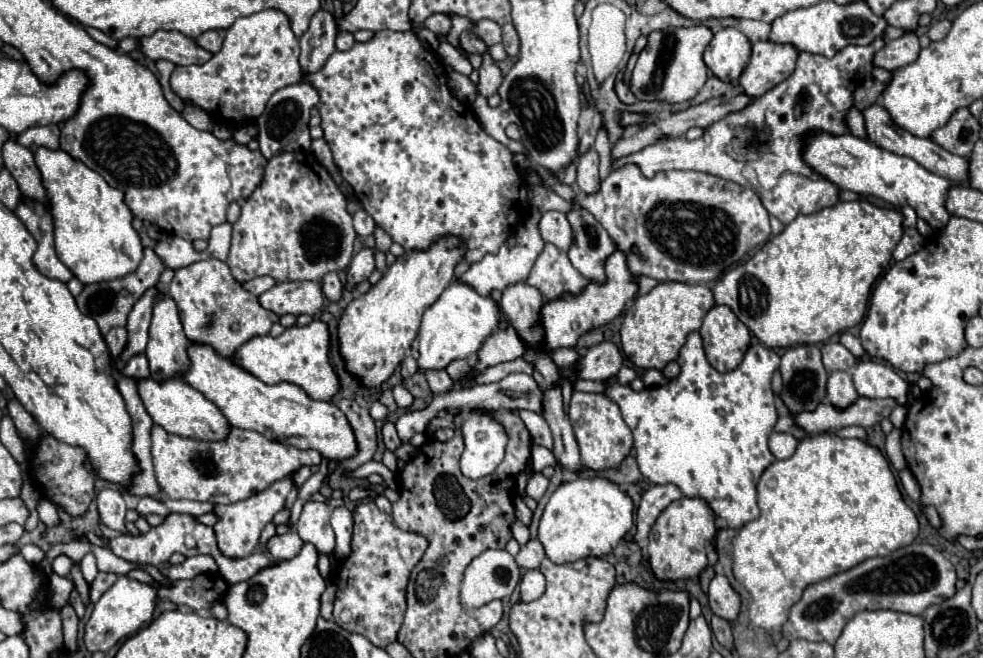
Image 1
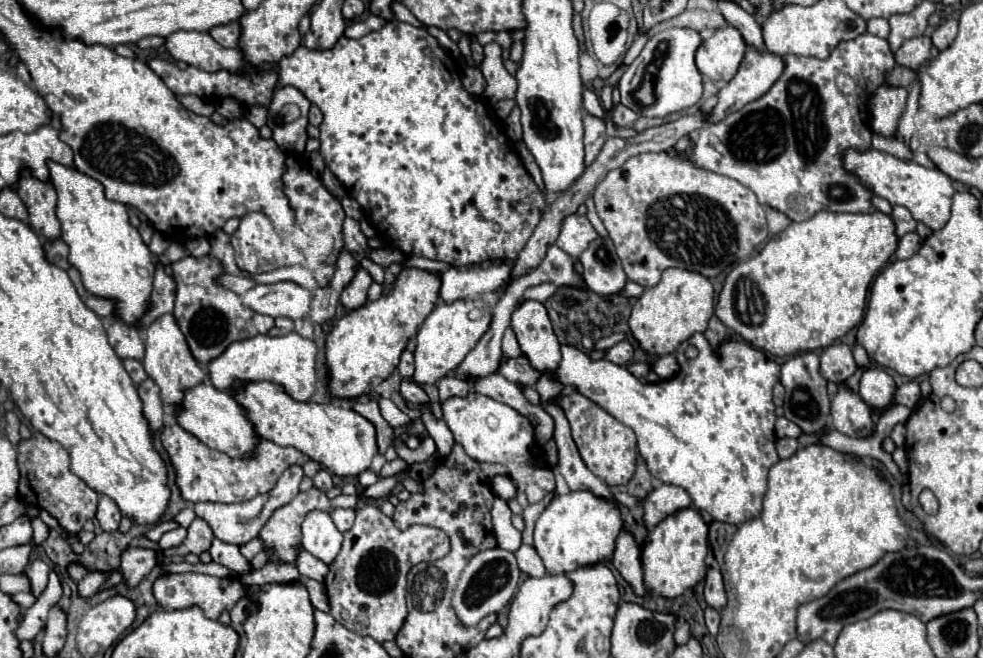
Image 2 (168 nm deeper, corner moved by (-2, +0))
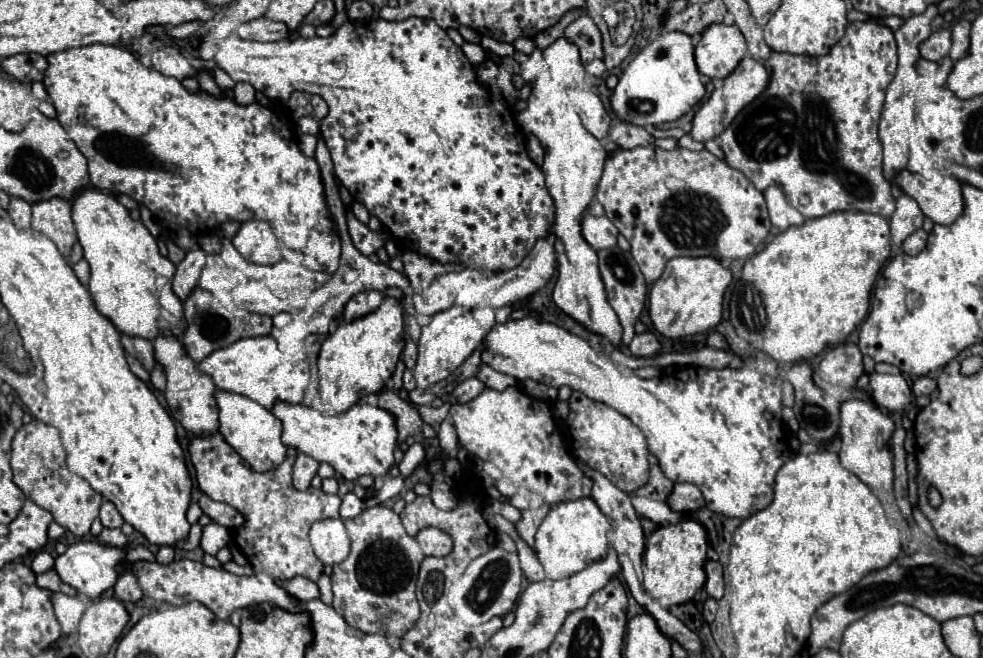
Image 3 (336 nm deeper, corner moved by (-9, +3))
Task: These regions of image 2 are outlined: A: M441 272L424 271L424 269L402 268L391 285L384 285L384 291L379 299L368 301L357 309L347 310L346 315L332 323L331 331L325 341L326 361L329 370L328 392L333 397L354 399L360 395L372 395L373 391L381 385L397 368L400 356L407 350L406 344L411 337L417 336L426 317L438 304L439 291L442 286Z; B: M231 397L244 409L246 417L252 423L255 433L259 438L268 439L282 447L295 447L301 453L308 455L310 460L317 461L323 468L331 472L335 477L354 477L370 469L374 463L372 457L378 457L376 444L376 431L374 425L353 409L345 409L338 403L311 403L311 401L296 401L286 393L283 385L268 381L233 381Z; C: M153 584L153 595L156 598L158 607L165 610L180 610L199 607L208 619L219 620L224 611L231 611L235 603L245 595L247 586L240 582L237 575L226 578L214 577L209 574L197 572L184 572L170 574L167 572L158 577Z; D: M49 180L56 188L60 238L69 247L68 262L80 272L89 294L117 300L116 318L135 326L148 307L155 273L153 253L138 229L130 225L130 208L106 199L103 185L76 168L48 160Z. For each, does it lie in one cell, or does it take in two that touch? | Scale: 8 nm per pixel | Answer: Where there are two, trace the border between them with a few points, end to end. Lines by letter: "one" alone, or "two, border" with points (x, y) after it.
A: one
B: one
C: one
D: one

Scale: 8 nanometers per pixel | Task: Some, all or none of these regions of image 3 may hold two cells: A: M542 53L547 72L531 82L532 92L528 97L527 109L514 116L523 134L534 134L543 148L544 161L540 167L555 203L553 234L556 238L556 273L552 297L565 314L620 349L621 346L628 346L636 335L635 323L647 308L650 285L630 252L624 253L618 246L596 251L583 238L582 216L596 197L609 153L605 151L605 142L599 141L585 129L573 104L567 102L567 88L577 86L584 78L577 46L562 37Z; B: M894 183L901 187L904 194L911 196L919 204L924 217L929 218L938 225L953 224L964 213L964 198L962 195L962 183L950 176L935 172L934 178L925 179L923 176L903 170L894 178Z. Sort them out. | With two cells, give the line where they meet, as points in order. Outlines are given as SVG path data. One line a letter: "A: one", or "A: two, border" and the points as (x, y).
A: two, border (597, 251), (597, 264), (606, 298), (622, 327), (622, 345)
B: one

